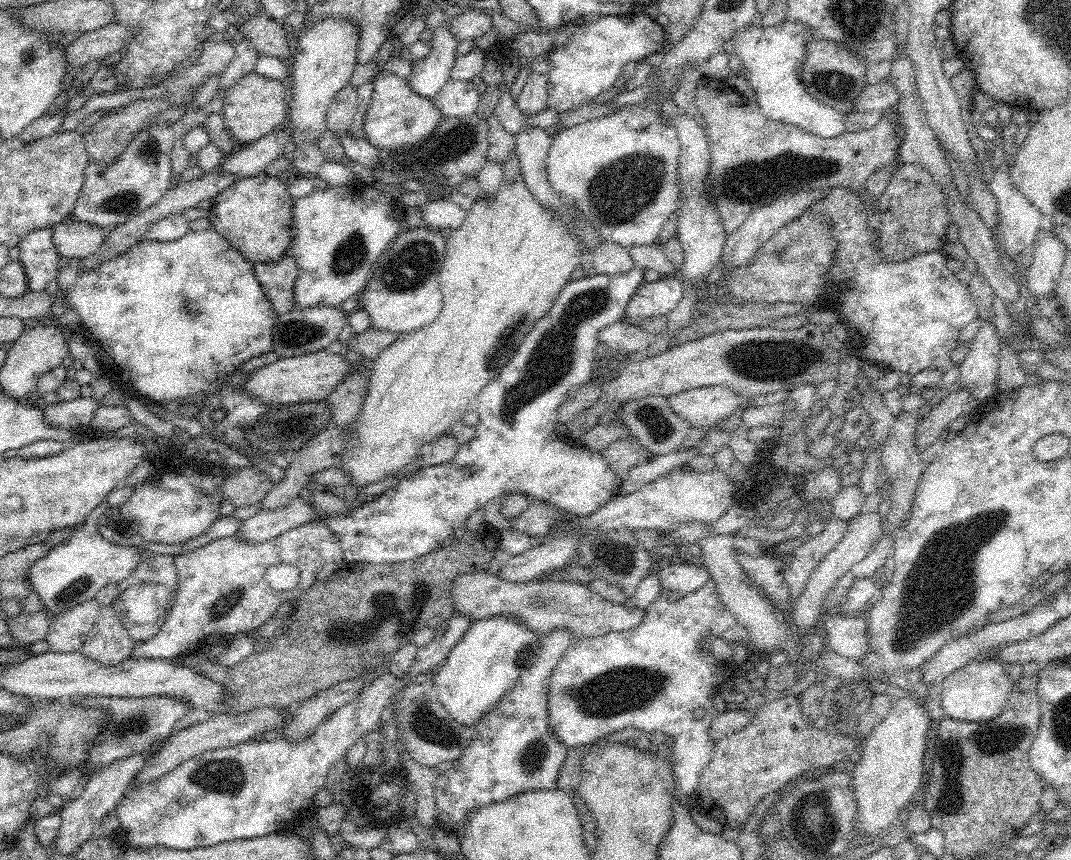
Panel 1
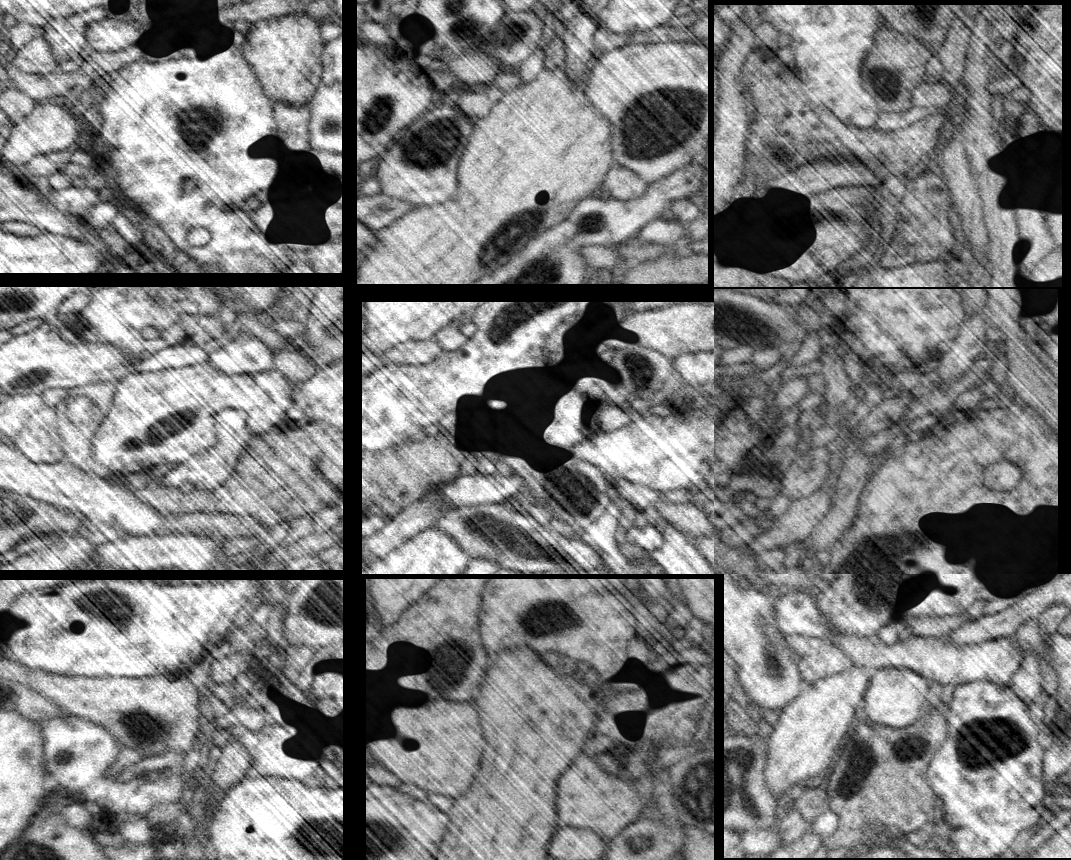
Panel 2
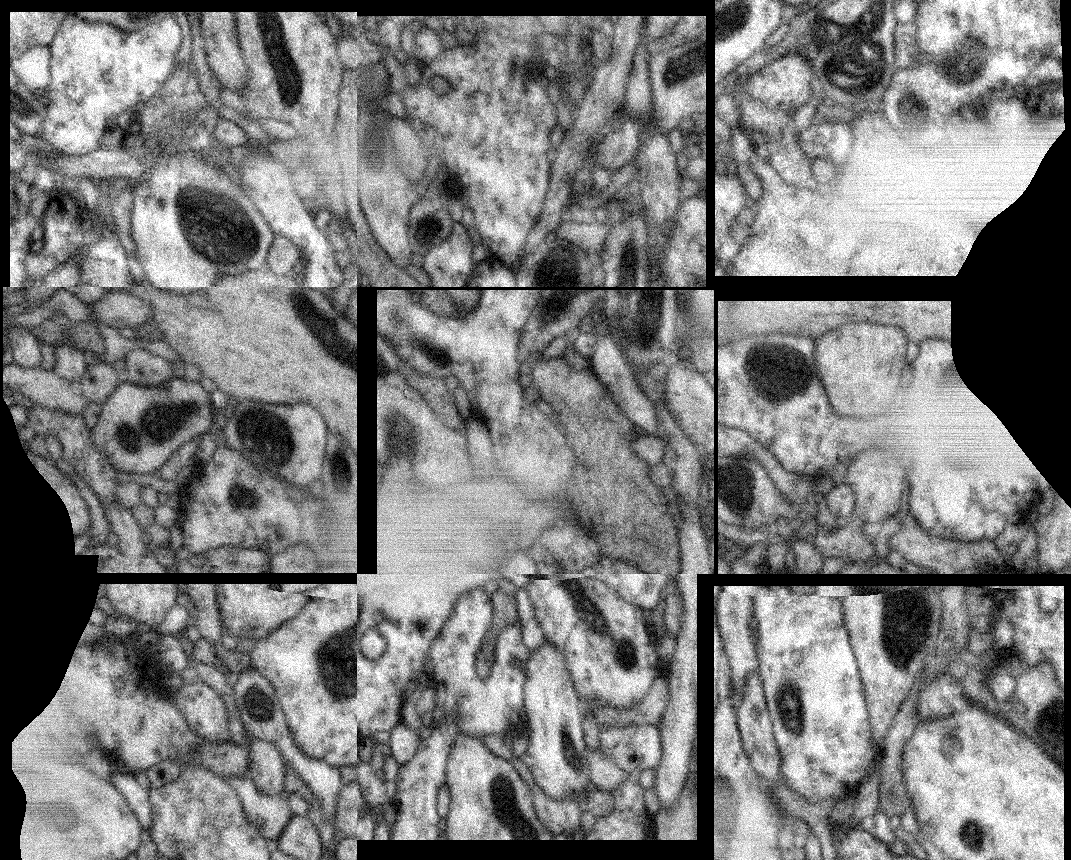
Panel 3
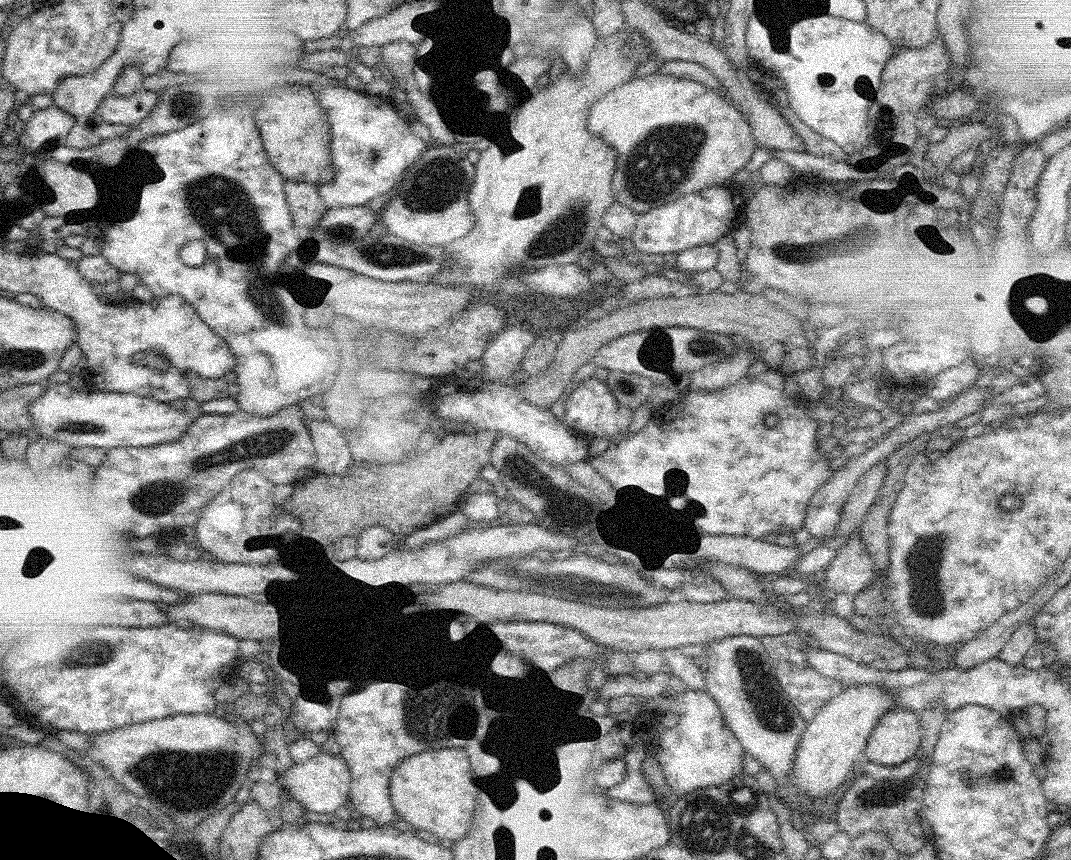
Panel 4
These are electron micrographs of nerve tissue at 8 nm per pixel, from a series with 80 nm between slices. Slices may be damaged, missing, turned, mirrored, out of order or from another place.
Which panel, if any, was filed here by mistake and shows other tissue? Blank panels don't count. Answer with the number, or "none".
none

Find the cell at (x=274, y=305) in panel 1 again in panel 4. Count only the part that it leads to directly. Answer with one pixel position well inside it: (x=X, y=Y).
(x=307, y=210)

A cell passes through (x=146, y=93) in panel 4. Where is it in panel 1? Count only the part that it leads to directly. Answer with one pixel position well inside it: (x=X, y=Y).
(x=72, y=239)

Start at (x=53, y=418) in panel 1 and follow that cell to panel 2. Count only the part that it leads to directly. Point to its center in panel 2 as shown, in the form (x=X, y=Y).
(x=77, y=201)

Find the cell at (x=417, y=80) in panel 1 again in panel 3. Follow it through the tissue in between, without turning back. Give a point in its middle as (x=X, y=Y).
(x=44, y=387)

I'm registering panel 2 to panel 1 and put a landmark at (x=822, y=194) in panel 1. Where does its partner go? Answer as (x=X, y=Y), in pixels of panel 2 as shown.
(x=843, y=181)

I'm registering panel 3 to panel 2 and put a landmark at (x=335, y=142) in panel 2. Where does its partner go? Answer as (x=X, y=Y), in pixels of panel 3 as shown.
(x=294, y=525)

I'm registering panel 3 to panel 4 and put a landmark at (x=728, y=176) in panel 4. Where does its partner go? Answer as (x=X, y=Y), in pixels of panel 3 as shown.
(x=219, y=154)

